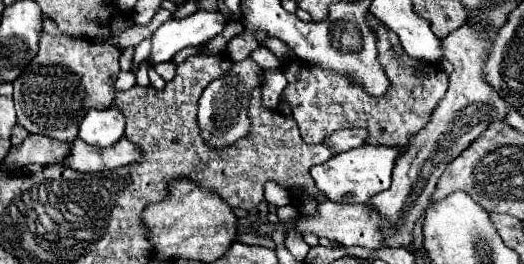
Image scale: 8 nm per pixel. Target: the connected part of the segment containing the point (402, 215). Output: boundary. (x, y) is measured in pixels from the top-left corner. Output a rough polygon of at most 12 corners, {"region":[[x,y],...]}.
{"region":[[497,30],[441,40],[449,90],[369,200],[409,244],[445,166],[507,102],[483,76]]}

